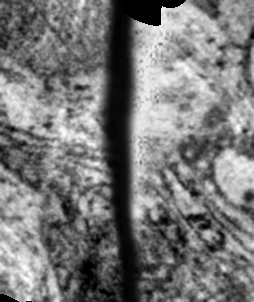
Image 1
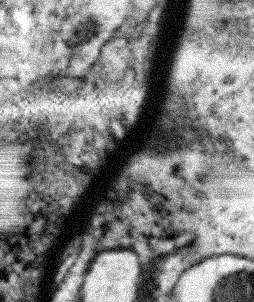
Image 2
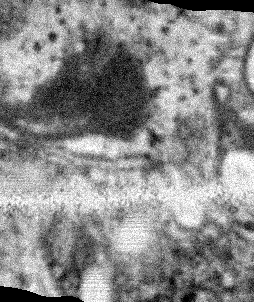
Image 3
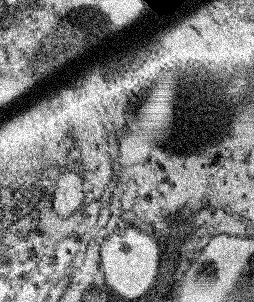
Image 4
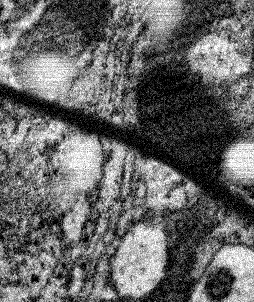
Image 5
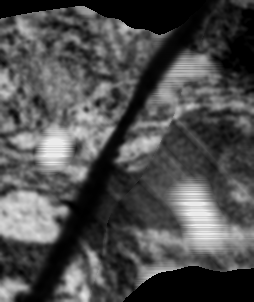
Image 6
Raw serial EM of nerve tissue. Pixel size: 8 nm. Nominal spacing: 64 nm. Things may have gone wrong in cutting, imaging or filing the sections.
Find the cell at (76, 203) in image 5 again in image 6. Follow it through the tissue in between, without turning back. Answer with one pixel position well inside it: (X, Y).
(28, 141)

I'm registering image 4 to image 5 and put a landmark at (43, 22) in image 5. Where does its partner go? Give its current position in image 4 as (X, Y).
(50, 32)

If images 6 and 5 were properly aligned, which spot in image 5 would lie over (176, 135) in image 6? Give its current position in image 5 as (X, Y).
(145, 113)

